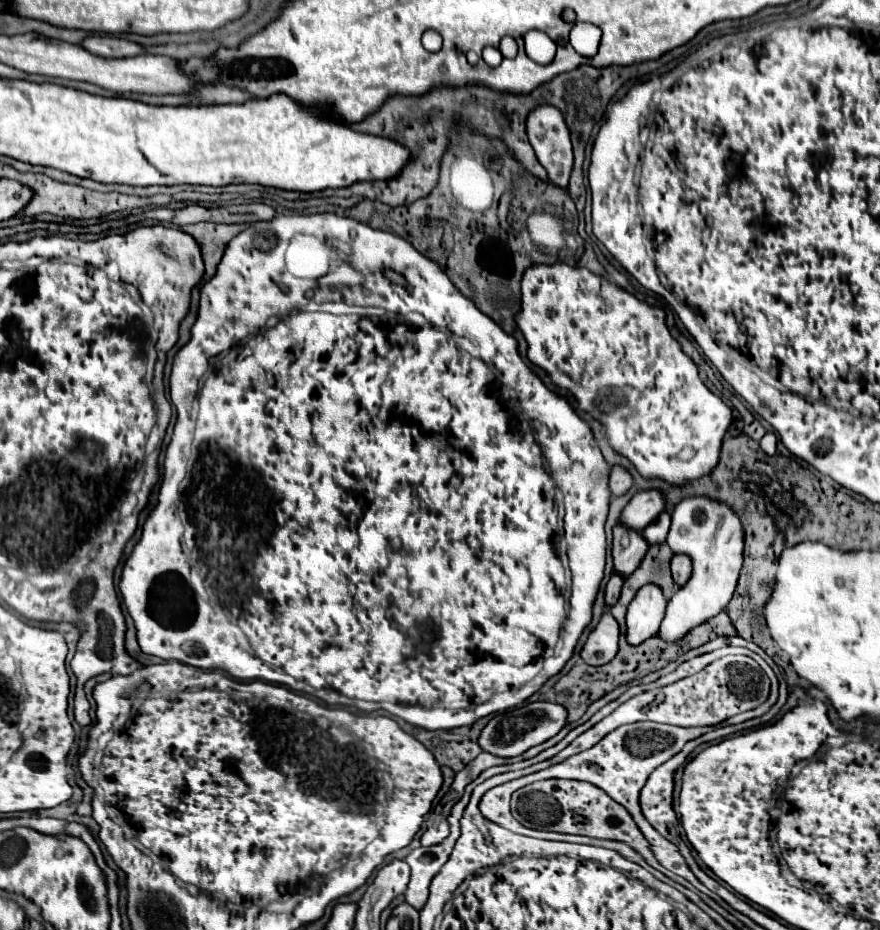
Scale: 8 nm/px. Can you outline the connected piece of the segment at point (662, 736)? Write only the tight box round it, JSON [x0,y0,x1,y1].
[563,723,715,795]

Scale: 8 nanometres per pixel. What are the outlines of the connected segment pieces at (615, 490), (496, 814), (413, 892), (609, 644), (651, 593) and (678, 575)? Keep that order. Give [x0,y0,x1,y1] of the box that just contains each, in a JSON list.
[[609,467,633,497],[479,769,547,837],[405,889,429,911],[581,611,619,665],[627,585,667,645],[671,555,693,587]]

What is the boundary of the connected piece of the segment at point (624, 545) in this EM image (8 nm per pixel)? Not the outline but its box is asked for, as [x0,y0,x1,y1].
[613,525,649,577]

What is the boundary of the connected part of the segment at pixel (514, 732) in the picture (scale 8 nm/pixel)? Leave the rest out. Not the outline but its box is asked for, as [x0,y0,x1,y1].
[479,701,567,759]

